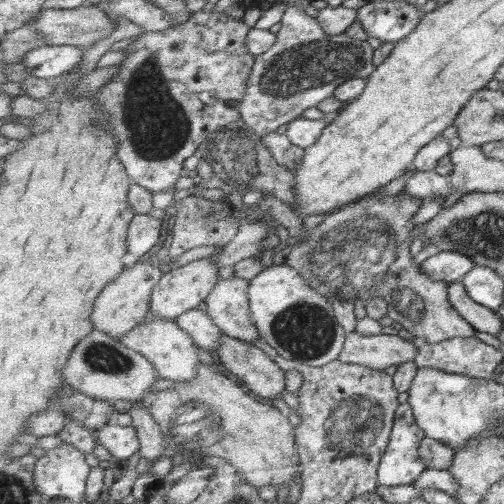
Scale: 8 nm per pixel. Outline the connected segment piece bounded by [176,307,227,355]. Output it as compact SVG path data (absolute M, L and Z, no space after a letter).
M204 307L193 309L176 318L177 324L193 338L199 347L215 355L220 347L220 340L227 334L214 323Z

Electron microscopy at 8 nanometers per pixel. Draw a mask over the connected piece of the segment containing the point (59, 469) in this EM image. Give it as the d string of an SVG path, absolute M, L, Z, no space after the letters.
M64 442L36 462L35 481L48 500L81 502L85 498L89 472L91 467L85 453Z

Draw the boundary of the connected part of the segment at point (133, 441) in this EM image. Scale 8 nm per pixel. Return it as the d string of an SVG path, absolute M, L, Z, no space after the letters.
M111 422L100 426L96 434L97 441L121 464L126 458L140 452L140 438L133 425L121 426L117 422Z

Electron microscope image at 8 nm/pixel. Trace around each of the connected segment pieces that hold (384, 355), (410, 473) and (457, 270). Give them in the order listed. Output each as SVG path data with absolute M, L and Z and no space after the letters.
M356 330L348 333L340 359L343 362L385 370L415 361L420 353L416 341L405 340L398 335L367 335Z
M408 402L400 404L396 410L396 420L392 428L391 440L378 470L380 485L386 487L409 485L424 473L427 468L425 461L419 456L419 446L421 446L421 441L425 437L427 437L425 431L417 424L413 407Z
M441 251L422 262L422 272L436 280L460 281L477 265L465 254Z

